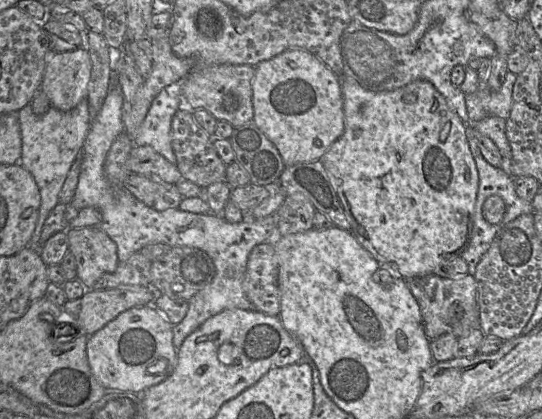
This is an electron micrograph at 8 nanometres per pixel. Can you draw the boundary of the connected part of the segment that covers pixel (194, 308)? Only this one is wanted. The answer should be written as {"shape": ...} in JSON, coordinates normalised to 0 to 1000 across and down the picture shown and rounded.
{"shape":[[[205,169],[205,210],[185,265],[170,284],[148,360],[146,425],[127,496],[135,508],[157,494],[186,504],[183,542],[212,578],[220,625],[234,621],[266,587],[288,580],[314,589],[358,589],[387,611],[399,640],[393,668],[347,716],[343,754],[330,773],[319,776],[319,823],[328,835],[343,804],[391,754],[423,737],[472,740],[448,695],[448,668],[463,597],[511,561],[509,518],[498,513],[423,532],[408,513],[393,508],[352,508],[332,496],[290,504],[255,477],[229,444],[208,444],[192,415],[192,384],[214,327],[231,313],[225,289],[229,229],[210,179]]]}

